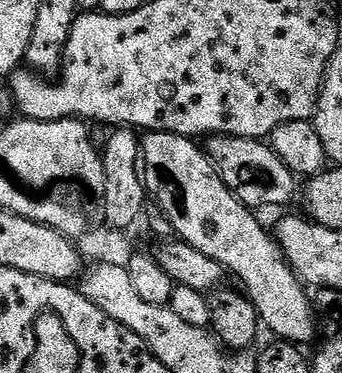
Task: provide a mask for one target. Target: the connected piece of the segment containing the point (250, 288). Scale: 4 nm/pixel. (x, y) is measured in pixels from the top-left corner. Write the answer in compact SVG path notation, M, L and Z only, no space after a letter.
M150 132L141 139L142 160L140 169L146 179L147 195L162 210L163 218L170 221L170 229L181 241L186 242L196 252L204 252L204 256L212 256L222 266L223 271L235 274L242 281L241 289L250 303L256 308L258 321L274 333L275 339L283 342L313 343L320 330L320 322L316 317L314 303L307 287L294 269L286 263L282 247L278 245L275 235L270 234L258 223L258 218L251 207L245 206L235 194L224 184L218 170L210 161L205 149L195 139L186 138L182 134L159 134Z

